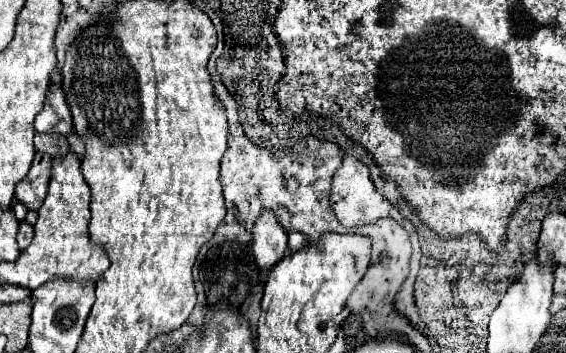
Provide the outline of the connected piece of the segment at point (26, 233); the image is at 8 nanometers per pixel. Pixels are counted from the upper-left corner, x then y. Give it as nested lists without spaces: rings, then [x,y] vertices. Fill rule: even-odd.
[[[27,222],[19,224],[19,232],[17,232],[17,244],[21,250],[25,250],[33,240],[33,226]]]

